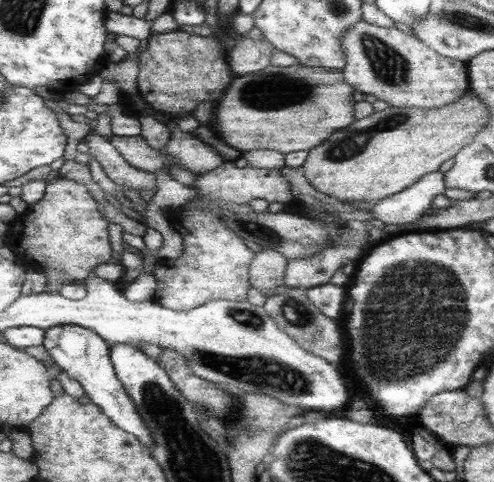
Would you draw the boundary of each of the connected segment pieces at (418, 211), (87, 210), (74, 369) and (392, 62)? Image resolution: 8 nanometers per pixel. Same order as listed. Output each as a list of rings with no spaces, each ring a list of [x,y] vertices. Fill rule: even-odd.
[[[431,172],[400,194],[372,204],[369,212],[387,226],[411,226],[426,216],[426,210],[446,189],[443,173]]]
[[[59,176],[50,182],[45,197],[35,205],[28,205],[24,214],[15,221],[15,230],[6,237],[6,244],[26,266],[46,274],[47,292],[58,290],[66,284],[85,283],[95,267],[113,262],[113,246],[109,238],[109,221],[100,213],[87,186]]]
[[[64,324],[49,328],[43,345],[52,360],[84,386],[90,400],[101,407],[113,424],[125,429],[125,432],[133,433],[149,449],[156,444],[154,432],[141,416],[125,385],[118,379],[111,356],[112,345],[109,342],[87,328],[76,324]]]
[[[362,20],[349,27],[341,45],[347,66],[345,80],[356,91],[373,95],[397,108],[445,108],[471,90],[468,64],[429,48],[422,40],[396,27],[385,28]]]

